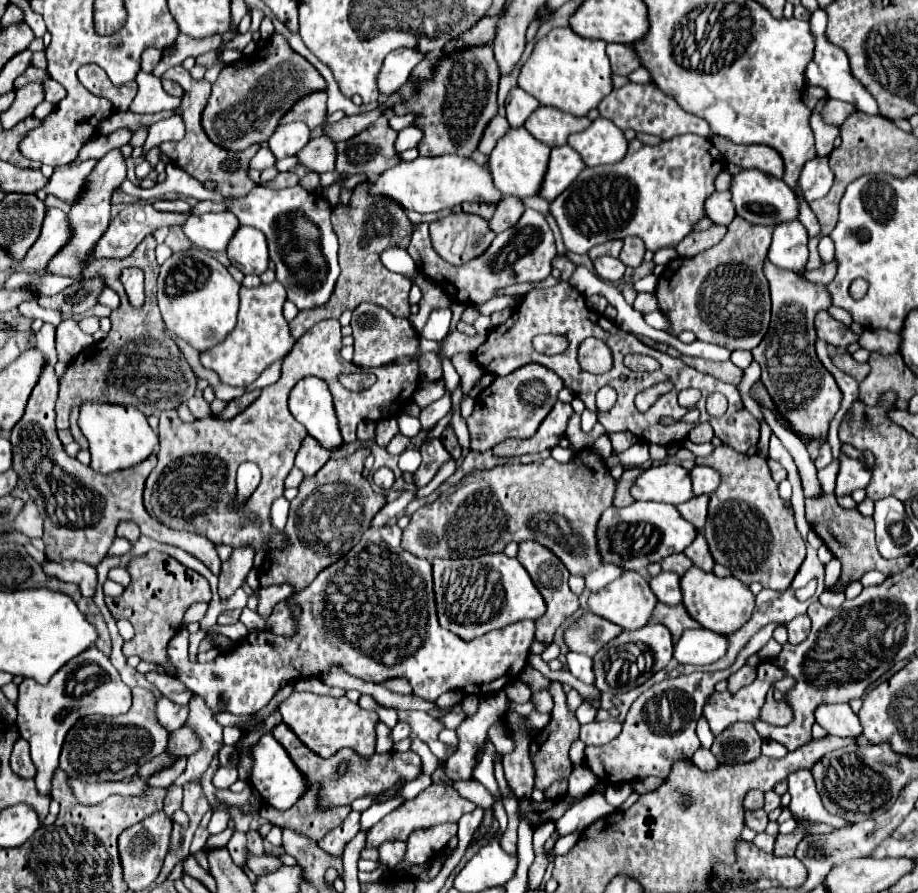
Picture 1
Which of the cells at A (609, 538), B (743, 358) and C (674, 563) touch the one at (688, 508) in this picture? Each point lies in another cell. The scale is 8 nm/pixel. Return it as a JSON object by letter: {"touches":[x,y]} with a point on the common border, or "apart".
{"A":{"touches":[686,520]},"B":"apart","C":"apart"}

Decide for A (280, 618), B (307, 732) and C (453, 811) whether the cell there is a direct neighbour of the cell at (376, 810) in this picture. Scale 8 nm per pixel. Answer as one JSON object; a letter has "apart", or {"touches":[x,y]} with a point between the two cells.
{"A":"apart","B":"apart","C":{"touches":[386,815]}}

